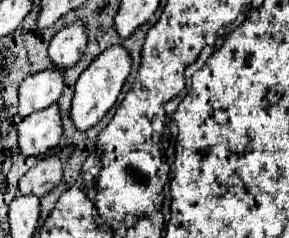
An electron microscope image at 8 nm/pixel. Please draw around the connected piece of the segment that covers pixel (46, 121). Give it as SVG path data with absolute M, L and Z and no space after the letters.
M51 105L25 117L17 125L19 151L23 157L39 157L51 151L61 139L61 117L59 107Z

